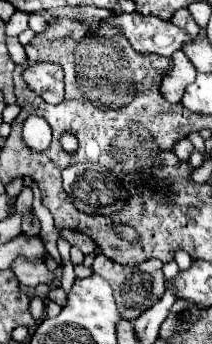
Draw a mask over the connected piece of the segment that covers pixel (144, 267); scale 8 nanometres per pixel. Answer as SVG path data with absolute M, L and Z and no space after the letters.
M97 254L95 262L93 262L93 272L107 278L107 282L111 282L111 288L115 290L115 300L119 302L119 310L123 310L123 318L125 320L135 320L139 314L143 314L147 308L151 308L165 290L165 278L163 278L163 262L159 260L147 260L139 266L119 266L115 262L111 262L109 258L105 258L103 254Z

